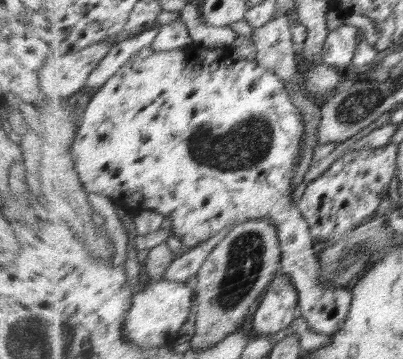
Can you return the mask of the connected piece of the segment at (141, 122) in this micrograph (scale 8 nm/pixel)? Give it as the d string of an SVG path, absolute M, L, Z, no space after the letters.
M193 43L187 48L174 50L155 50L153 45L145 46L140 52L131 55L127 62L108 82L97 90L87 101L84 120L81 129L75 138L72 154L76 161L76 170L80 173L84 186L89 193L100 193L115 199L117 207L122 207L131 215L137 217L145 210L154 210L163 213L169 223L176 229L176 236L180 237L182 243L190 249L207 243L213 236L220 234L226 227L236 223L247 223L250 220L266 218L273 220L280 228L280 240L283 243L284 259L281 262L281 272L287 273L293 278L293 282L300 290L299 312L308 321L313 332L331 335L344 328L349 317L354 300L354 290L348 287L334 287L328 285L322 277L320 269L319 246L312 236L312 227L304 217L301 208L294 202L296 194L295 171L297 171L298 159L303 153L303 134L306 133L304 112L302 112L293 101L292 93L288 85L273 69L265 68L254 61L236 60L230 61L228 57L221 57L222 49L207 48L203 45Z

